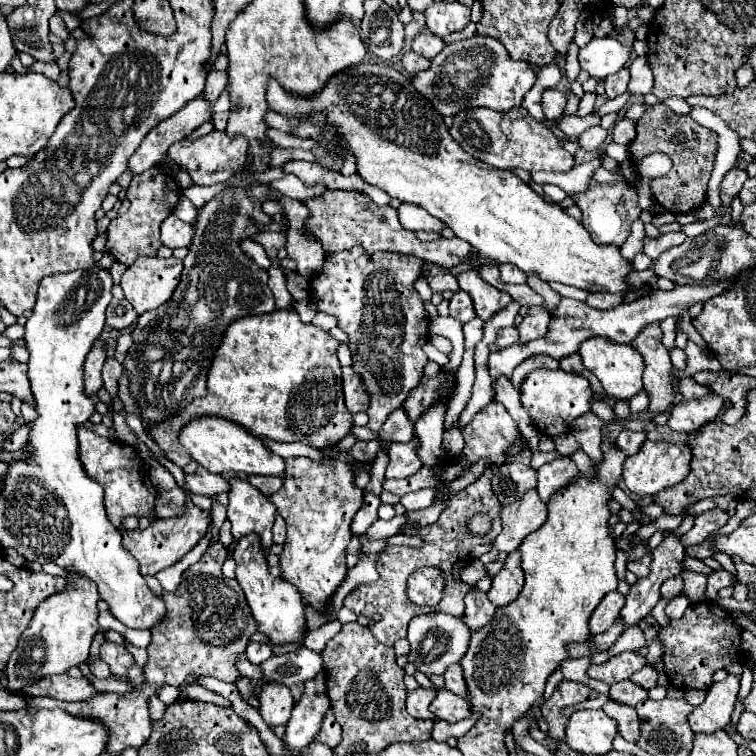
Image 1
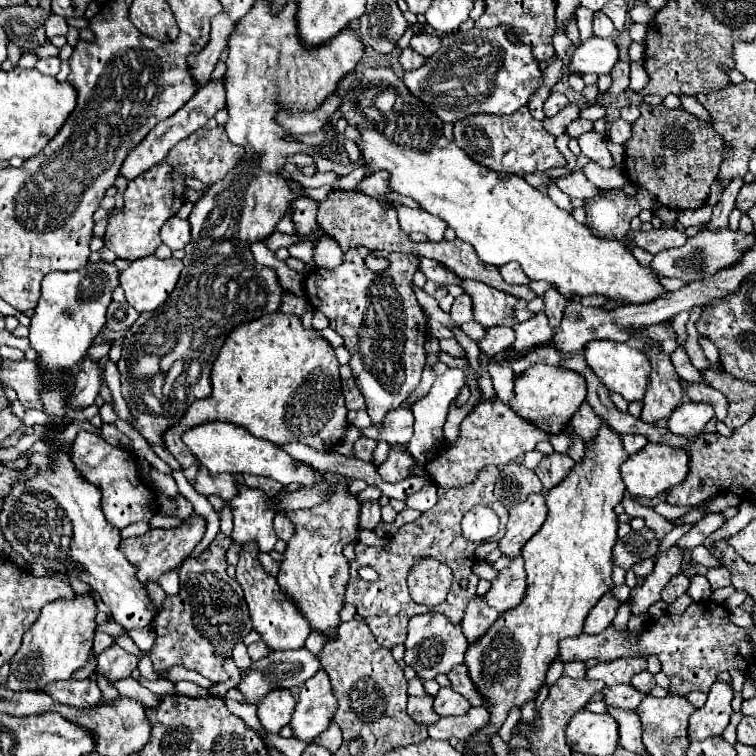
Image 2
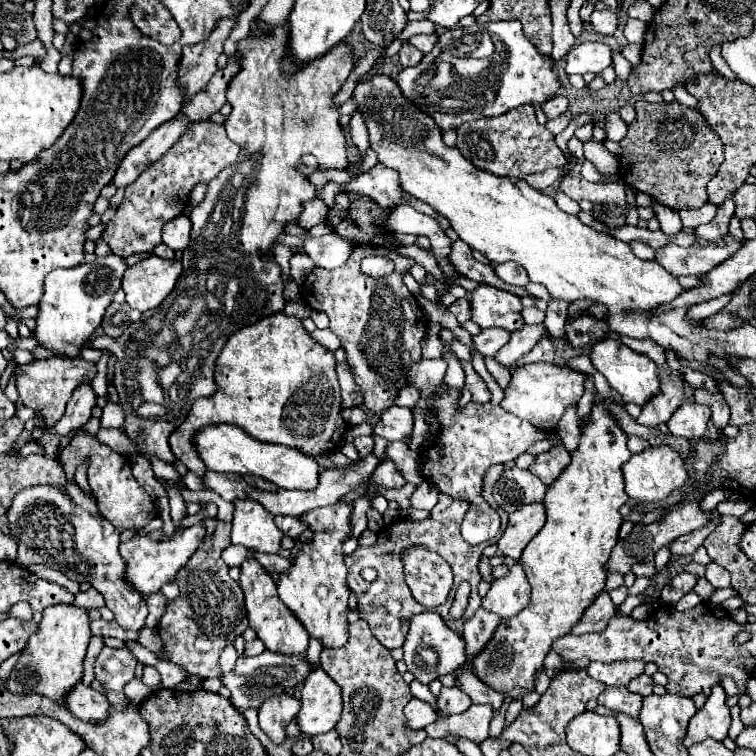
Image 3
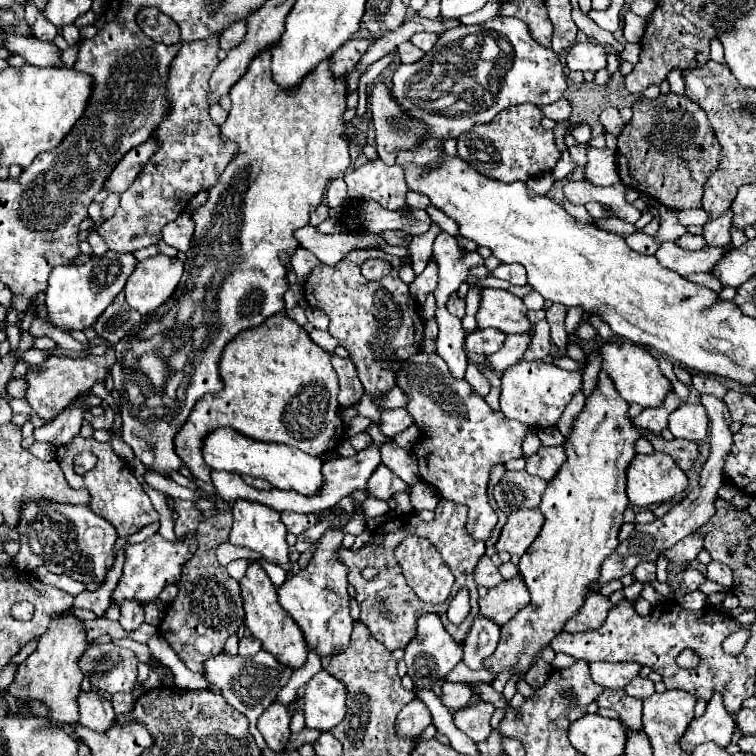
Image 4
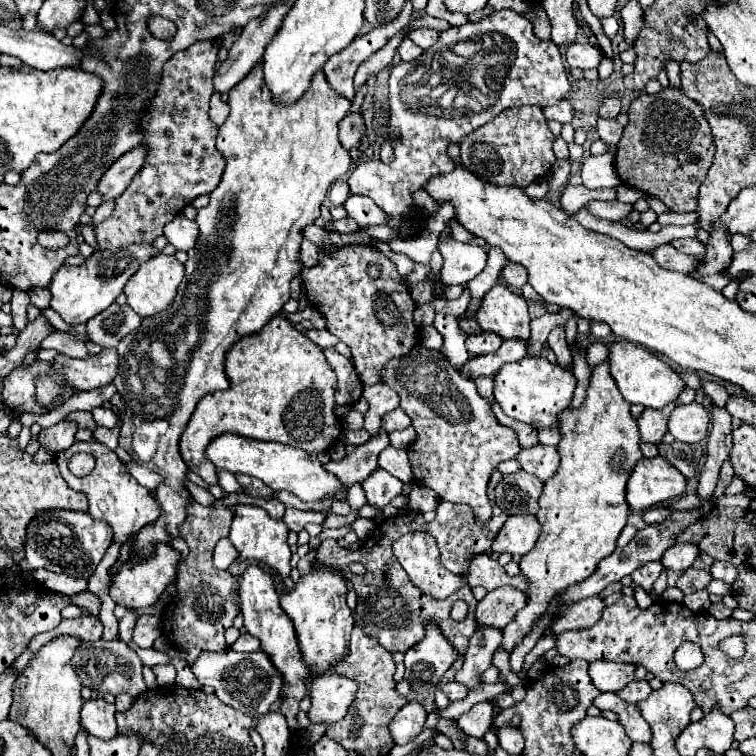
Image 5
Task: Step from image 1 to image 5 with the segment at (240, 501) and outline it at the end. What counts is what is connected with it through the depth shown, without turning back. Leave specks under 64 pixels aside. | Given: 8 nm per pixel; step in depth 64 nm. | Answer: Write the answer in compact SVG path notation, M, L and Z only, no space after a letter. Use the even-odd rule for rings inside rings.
M236 506L236 514L232 520L230 530L230 542L238 550L238 562L242 560L254 560L258 566L268 566L270 574L274 578L274 588L278 596L284 596L288 592L286 580L290 578L290 548L286 542L288 528L282 520L274 520L268 516L266 510L258 506Z

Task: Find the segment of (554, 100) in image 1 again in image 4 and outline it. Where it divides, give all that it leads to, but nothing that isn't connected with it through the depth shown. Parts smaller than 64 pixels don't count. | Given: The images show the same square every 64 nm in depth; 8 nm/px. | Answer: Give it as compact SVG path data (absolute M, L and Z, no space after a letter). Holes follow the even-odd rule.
M560 98L558 102L544 106L544 108L542 108L542 112L544 112L544 116L546 116L546 118L550 118L550 120L564 122L564 120L568 120L568 118L570 118L572 108L570 108L570 104L568 104L568 100L566 100L566 98Z

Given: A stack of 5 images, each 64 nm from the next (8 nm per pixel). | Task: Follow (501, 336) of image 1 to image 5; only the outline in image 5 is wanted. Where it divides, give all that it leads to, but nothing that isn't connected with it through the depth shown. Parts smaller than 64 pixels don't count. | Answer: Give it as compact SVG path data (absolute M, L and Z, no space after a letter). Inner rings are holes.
M482 332L480 336L466 338L466 348L468 348L470 356L482 356L482 354L496 352L500 348L500 344L502 344L502 340L494 332Z

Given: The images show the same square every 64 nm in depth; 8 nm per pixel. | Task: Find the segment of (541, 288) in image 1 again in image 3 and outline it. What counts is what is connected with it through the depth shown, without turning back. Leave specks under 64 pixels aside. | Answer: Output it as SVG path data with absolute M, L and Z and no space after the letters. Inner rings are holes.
M550 300L548 302L544 326L546 326L550 338L562 340L566 336L566 332L564 332L566 316L568 316L568 304L564 304L564 300Z

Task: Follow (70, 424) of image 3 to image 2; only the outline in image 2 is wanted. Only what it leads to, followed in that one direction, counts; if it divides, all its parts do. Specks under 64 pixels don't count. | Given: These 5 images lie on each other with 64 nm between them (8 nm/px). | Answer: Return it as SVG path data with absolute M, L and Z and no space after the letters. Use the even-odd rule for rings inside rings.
M86 358L82 362L82 370L80 374L76 376L76 386L74 386L74 392L72 392L72 410L84 410L88 406L94 404L96 396L98 396L98 390L100 390L100 370L98 370L98 364L92 362L90 358Z

